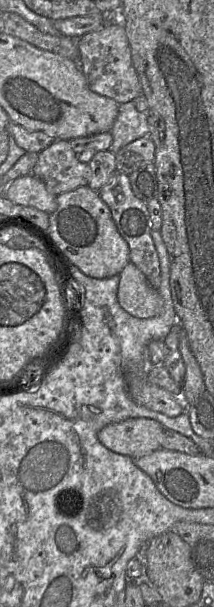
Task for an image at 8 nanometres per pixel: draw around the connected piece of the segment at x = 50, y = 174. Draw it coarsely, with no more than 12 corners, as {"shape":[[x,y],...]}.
{"shape":[[70,141],[38,153],[32,175],[58,196],[87,186],[91,168]]}

